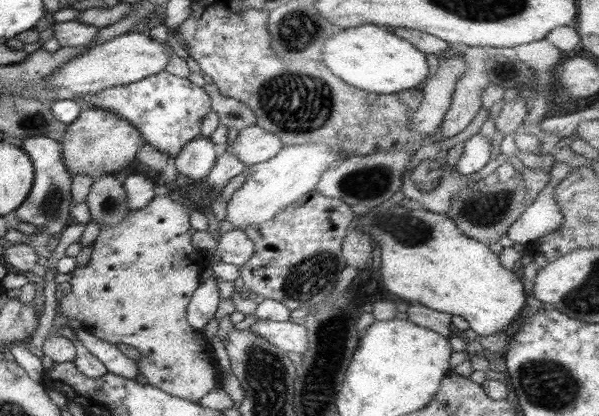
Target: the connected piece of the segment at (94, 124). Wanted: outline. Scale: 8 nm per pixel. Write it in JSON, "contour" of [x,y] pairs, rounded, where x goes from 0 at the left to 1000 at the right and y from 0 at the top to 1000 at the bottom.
{"contour":[[[150,257],[132,269],[120,298],[110,300],[100,341],[100,370],[117,423],[134,416],[160,430],[192,421],[197,409],[210,404],[235,351],[240,351],[240,334],[234,329],[234,315],[210,286],[170,257]]]}

